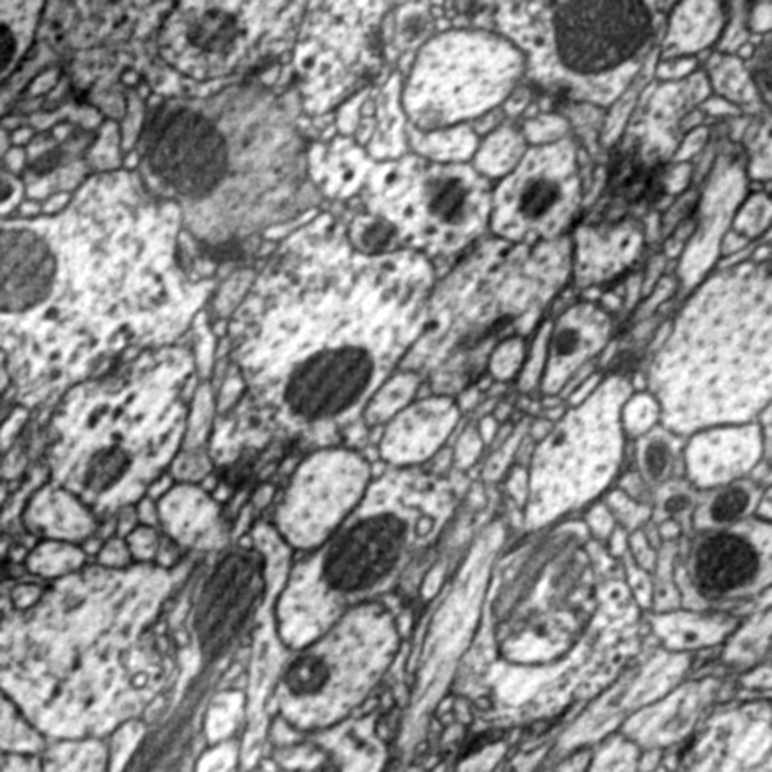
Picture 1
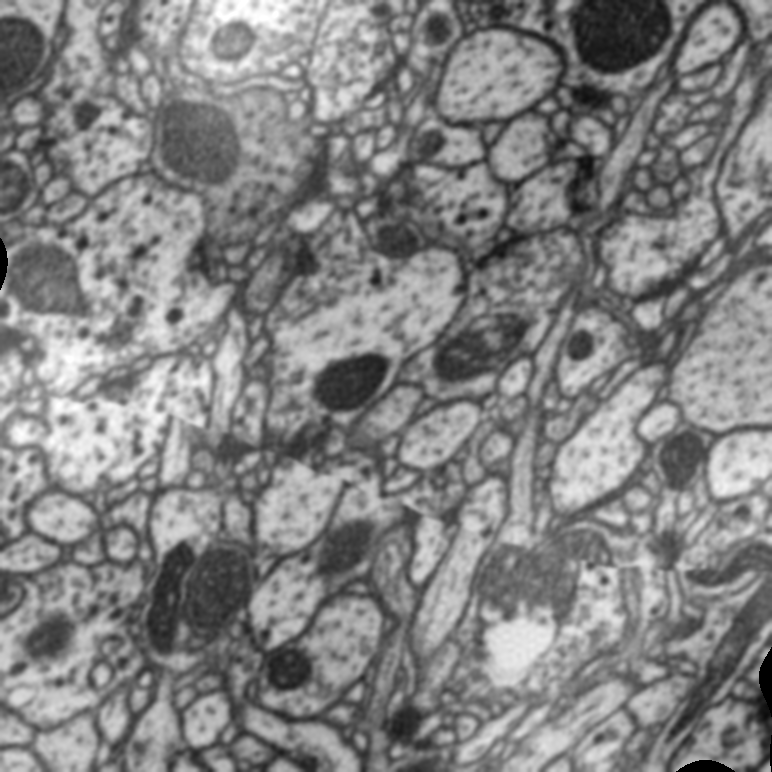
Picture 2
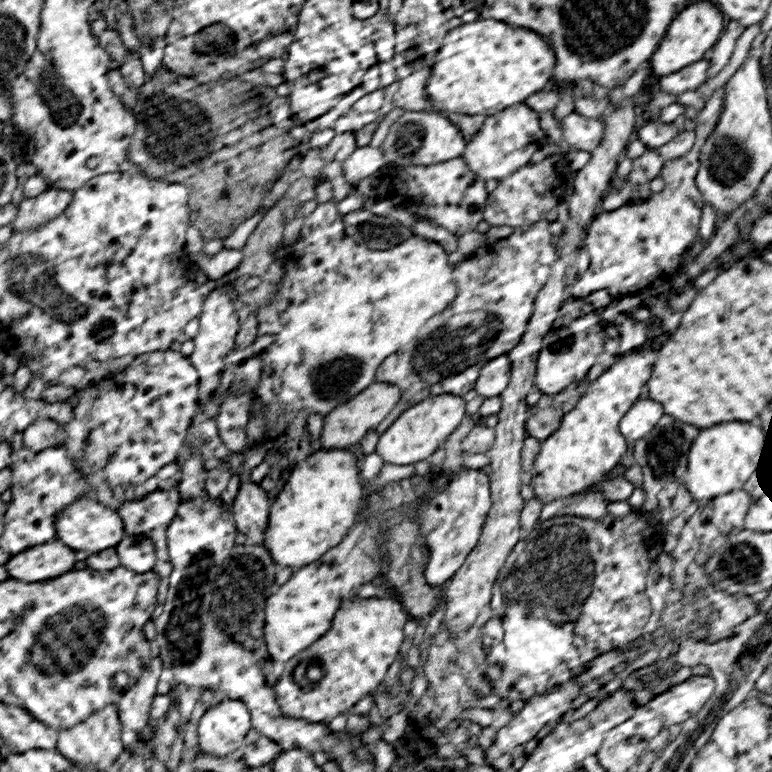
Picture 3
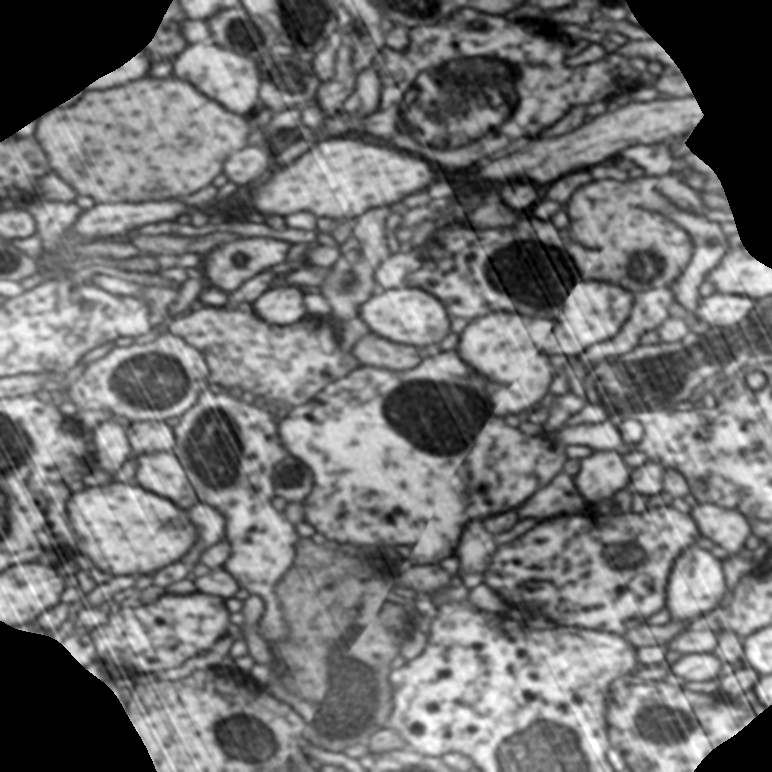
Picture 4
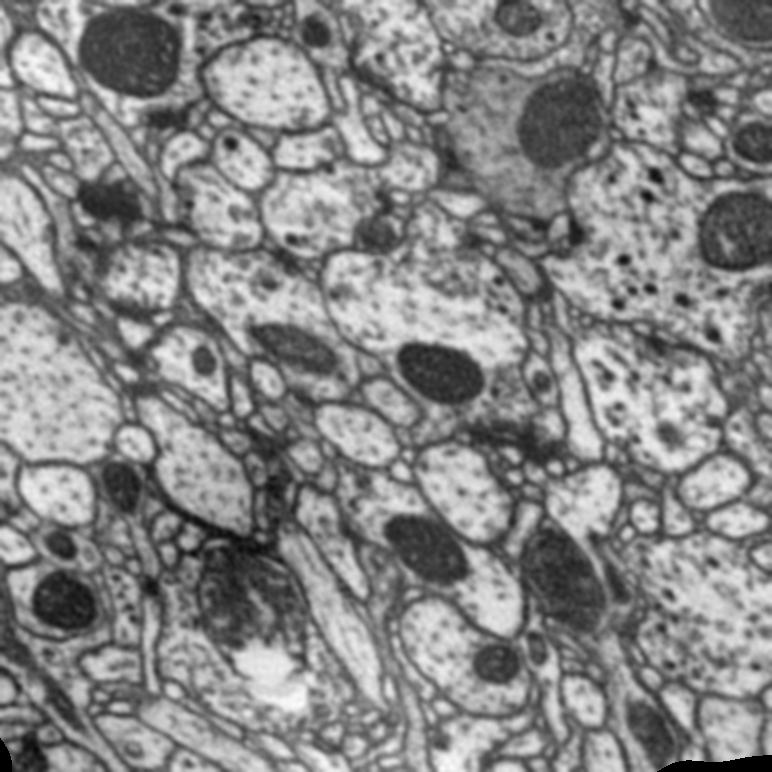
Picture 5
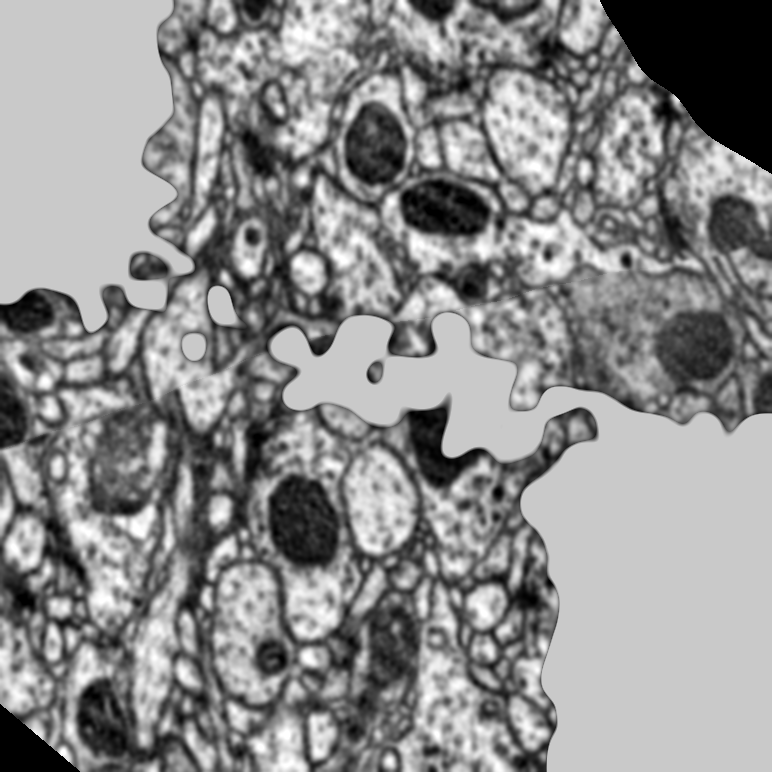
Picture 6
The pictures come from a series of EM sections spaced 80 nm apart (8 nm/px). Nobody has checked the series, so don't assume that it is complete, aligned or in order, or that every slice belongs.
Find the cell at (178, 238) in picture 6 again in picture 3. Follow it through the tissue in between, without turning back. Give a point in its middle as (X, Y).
(644, 415)

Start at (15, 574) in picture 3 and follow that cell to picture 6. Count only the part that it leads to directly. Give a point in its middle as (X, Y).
(531, 729)

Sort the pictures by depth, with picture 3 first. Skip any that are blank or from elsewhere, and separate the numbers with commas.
3, 2, 5, 1, 4, 6

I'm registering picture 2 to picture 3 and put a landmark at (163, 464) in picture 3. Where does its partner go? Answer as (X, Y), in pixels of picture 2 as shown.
(144, 459)

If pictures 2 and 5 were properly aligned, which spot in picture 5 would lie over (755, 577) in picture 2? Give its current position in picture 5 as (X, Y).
(22, 625)

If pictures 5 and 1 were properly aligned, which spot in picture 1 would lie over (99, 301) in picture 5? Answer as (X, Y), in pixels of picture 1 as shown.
(661, 269)

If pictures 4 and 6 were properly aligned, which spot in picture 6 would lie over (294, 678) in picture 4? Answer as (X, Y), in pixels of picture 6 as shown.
(703, 273)

